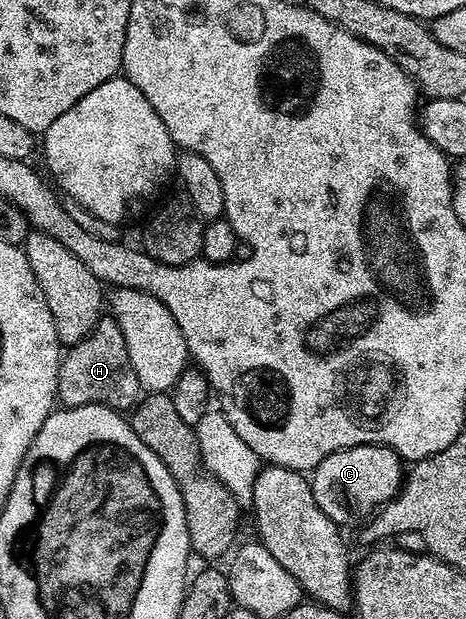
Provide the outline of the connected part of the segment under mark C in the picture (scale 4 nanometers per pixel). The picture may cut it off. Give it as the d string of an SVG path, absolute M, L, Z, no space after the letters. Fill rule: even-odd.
M356 445L335 451L312 470L311 484L315 503L338 526L360 522L377 512L401 490L403 458L386 445ZM361 517L361 518L360 518Z

